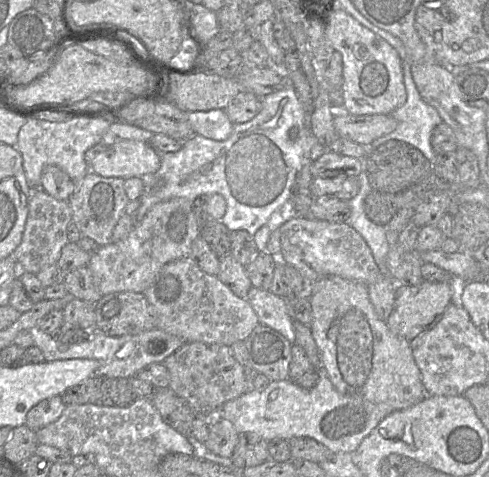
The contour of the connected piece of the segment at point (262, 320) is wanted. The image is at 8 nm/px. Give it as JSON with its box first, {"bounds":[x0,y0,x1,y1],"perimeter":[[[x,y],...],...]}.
{"bounds":[247,286,295,345],"perimeter":[[[252,286],[247,300],[255,311],[260,324],[276,330],[292,345],[295,344],[295,320],[285,298],[273,294],[270,290]]]}

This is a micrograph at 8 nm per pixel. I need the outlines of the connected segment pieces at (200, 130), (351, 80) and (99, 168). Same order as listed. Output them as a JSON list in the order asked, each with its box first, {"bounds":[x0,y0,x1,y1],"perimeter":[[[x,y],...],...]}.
[{"bounds":[188,109,234,141],"perimeter":[[[224,109],[188,112],[188,121],[195,134],[218,141],[229,138],[234,127]]]},{"bounds":[325,8,406,116],"perimeter":[[[341,8],[327,16],[325,36],[329,45],[342,55],[343,60],[343,106],[342,110],[338,111],[356,116],[389,115],[406,102],[402,60],[388,42],[361,25]]]},{"bounds":[90,140,160,177],"perimeter":[[[120,140],[99,153],[90,169],[102,177],[143,177],[160,167],[160,156],[149,142]]]}]

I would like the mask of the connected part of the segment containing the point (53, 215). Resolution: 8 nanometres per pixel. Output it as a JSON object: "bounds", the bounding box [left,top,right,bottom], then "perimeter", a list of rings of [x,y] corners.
{"bounds":[11,188,72,275],"perimeter":[[[41,188],[32,189],[22,240],[11,255],[25,272],[35,275],[41,269],[56,264],[62,248],[69,242],[67,226],[71,221],[72,210],[67,200],[58,200]]]}

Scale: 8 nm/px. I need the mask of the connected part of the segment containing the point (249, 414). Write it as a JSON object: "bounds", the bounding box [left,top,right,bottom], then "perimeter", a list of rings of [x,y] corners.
{"bounds":[219,368,393,454],"perimeter":[[[323,368],[319,369],[319,380],[311,389],[302,388],[295,380],[285,379],[271,381],[263,391],[249,389],[241,396],[229,400],[222,405],[219,416],[232,423],[239,434],[255,434],[271,442],[275,439],[289,440],[293,437],[308,437],[326,446],[333,454],[340,452],[353,453],[373,429],[393,411],[384,403],[373,403],[357,396],[347,396],[335,389]]]}

